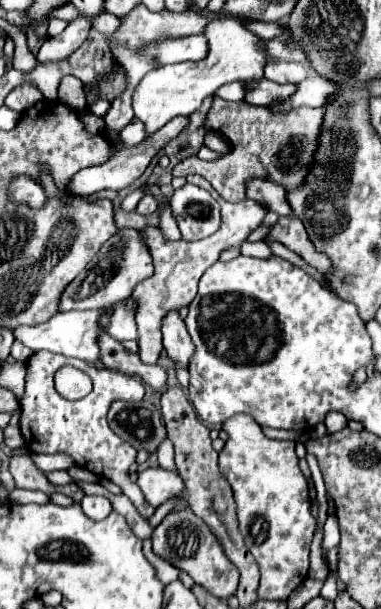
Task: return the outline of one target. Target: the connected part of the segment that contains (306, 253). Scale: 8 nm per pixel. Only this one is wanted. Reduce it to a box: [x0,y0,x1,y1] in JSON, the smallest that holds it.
[266,218,330,272]

